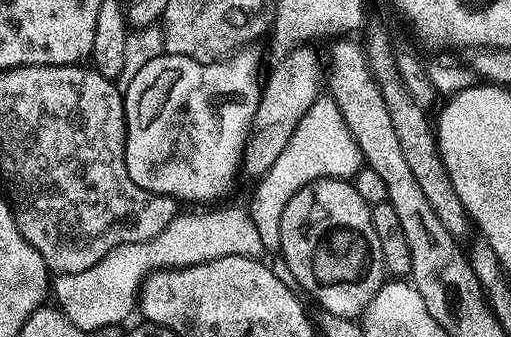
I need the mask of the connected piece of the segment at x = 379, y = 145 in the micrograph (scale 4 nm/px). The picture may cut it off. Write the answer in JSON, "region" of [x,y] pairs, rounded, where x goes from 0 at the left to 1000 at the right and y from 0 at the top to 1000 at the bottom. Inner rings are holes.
{"region":[[[658,116],[642,169],[638,157],[638,276],[661,312],[661,329],[669,335],[669,353],[677,365],[693,424],[705,442],[710,487],[718,499],[730,501],[755,543],[759,596],[777,629],[787,685],[793,688],[795,715],[802,730],[806,807],[822,810],[822,786],[836,786],[838,774],[847,774],[847,786],[853,786],[853,774],[892,774],[892,786],[904,792],[900,786],[904,745],[898,724],[873,685],[873,674],[859,659],[857,638],[851,635],[841,599],[834,593],[826,555],[818,555],[818,531],[810,531],[802,493],[795,487],[795,469],[787,463],[787,424],[779,424],[779,398],[771,389],[771,365],[763,359],[763,329],[755,323],[755,294],[748,288],[744,252],[736,240],[734,220],[728,217],[718,154],[706,136],[703,145],[689,122],[665,119],[673,116]]]}

